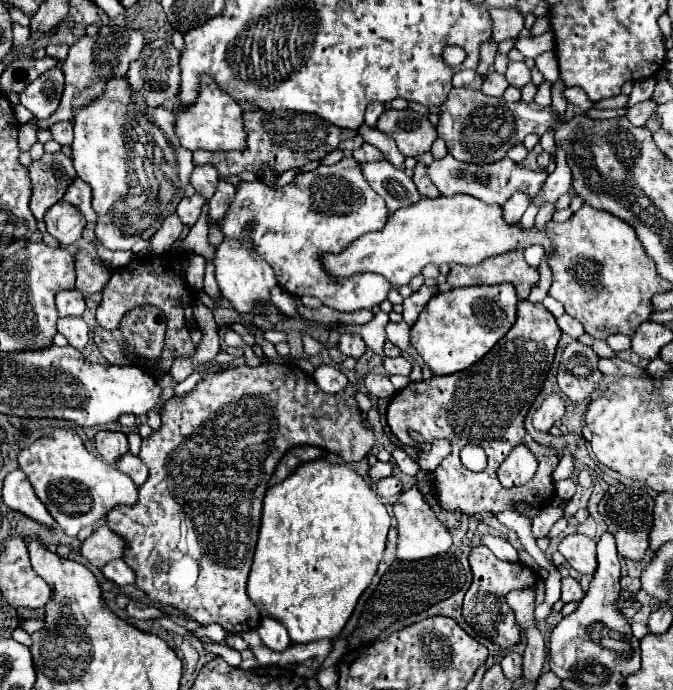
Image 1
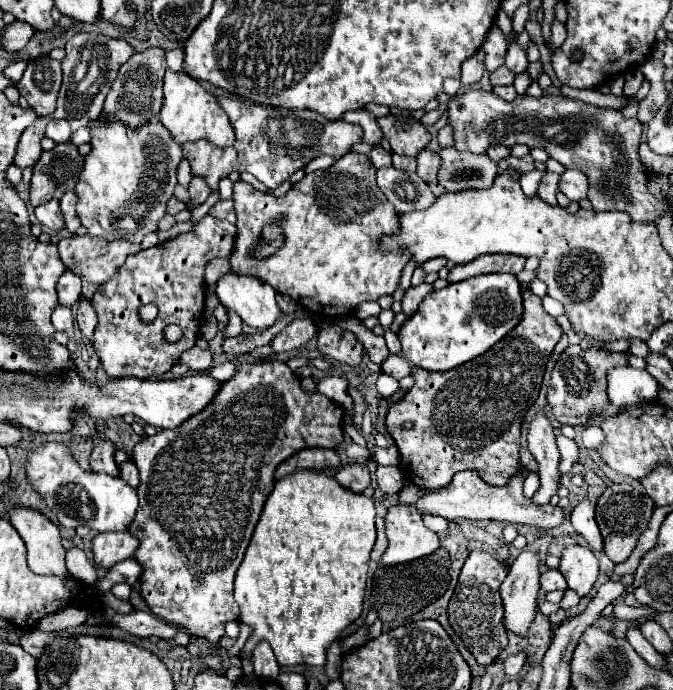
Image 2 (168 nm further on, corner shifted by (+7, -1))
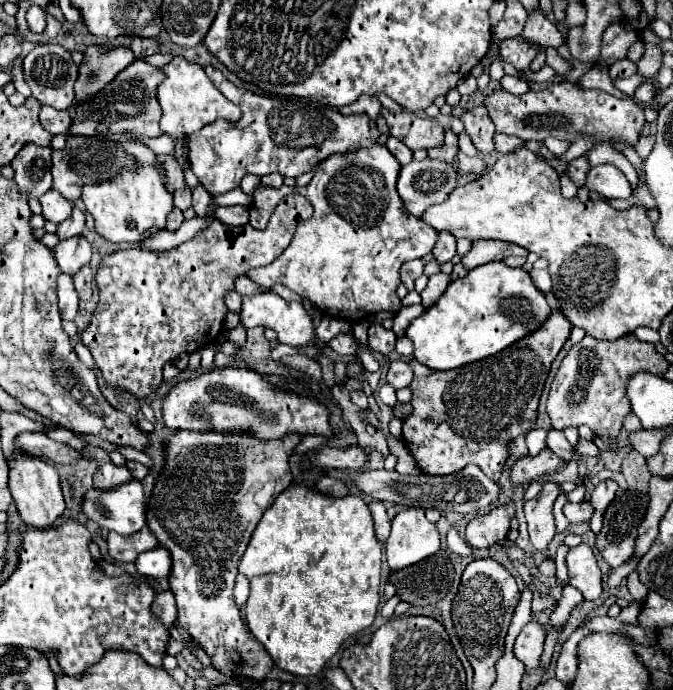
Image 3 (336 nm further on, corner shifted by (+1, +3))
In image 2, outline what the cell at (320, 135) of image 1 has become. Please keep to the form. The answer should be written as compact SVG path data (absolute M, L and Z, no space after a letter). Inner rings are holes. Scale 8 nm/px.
M219 98L221 108L227 112L233 128L235 128L235 144L231 148L217 148L205 140L189 142L183 146L183 156L191 164L191 174L201 176L213 190L219 180L229 176L229 172L251 172L259 182L267 188L277 188L283 180L287 180L295 170L307 166L313 158L321 154L331 154L341 158L349 152L351 144L361 140L361 128L349 124L345 120L331 122L317 112L311 110L285 110L285 108L269 108L255 102Z

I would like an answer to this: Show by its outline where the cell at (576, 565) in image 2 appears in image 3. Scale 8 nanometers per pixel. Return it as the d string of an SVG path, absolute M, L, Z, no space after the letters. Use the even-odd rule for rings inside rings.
M579 544L569 550L567 554L567 572L569 584L575 586L583 598L597 600L603 592L601 570L593 556L593 550L587 544Z

